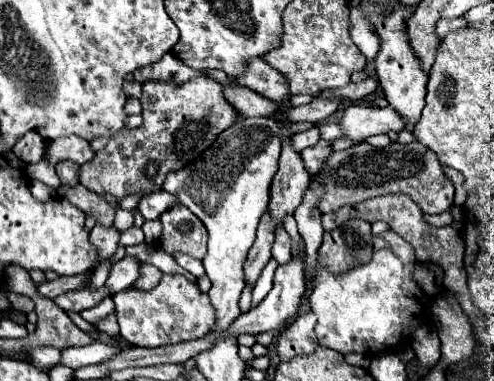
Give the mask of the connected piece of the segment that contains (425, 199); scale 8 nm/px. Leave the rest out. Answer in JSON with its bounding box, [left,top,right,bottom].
[317,142,453,214]

